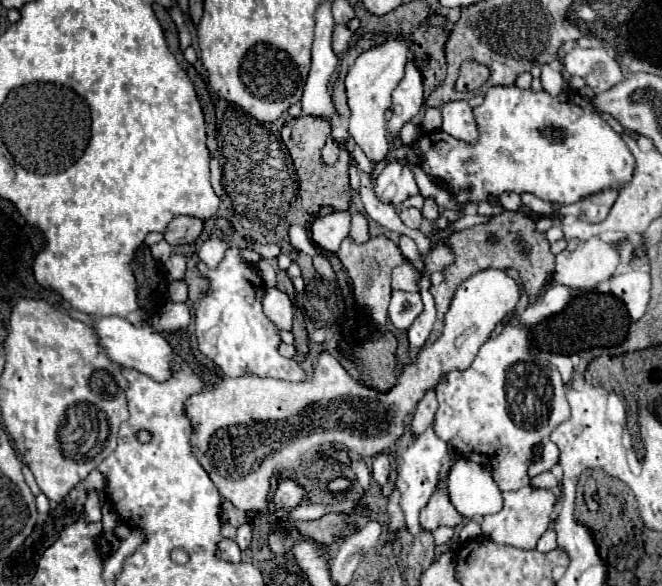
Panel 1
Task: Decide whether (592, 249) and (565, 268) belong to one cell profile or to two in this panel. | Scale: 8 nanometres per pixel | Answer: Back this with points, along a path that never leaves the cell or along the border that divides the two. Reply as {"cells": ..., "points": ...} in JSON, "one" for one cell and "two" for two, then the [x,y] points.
{"cells":"one","points":[[578,260]]}

